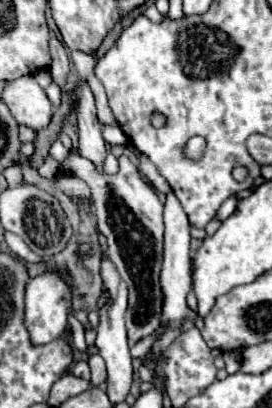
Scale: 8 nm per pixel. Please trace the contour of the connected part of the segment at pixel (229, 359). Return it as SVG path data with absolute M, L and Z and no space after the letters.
M225 352L223 354L223 360L225 360L225 368L227 368L227 372L229 374L235 374L235 372L239 372L239 368L241 368L241 354L239 352Z

